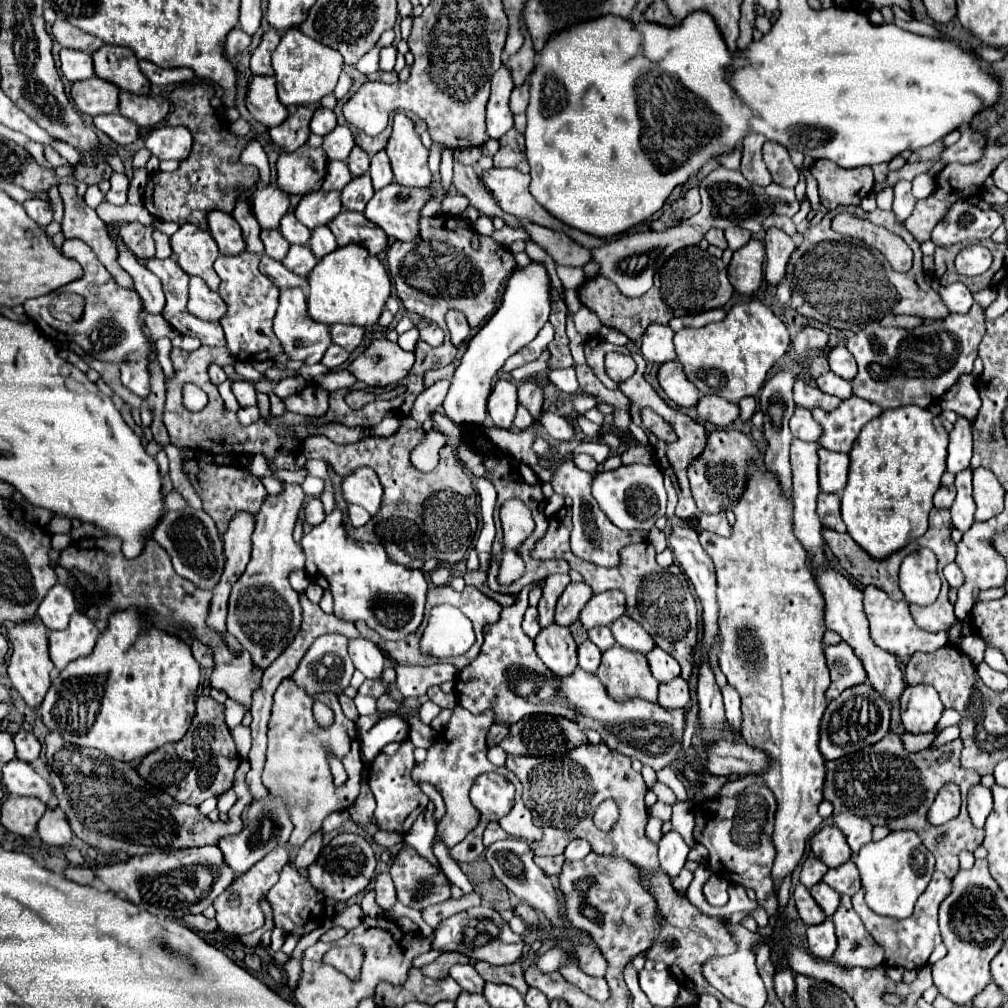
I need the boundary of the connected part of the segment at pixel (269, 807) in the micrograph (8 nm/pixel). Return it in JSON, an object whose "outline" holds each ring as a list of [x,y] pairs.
{"outline":[[[268,794],[266,800],[250,804],[246,828],[242,828],[240,834],[224,836],[216,846],[220,848],[226,866],[232,868],[234,874],[244,874],[246,870],[250,870],[252,864],[256,864],[268,852],[272,852],[276,846],[280,846],[280,842],[282,842],[282,846],[286,846],[288,840],[290,840],[290,832],[292,832],[292,824],[290,824],[286,806],[282,804],[282,800],[278,800],[278,798],[274,798],[274,796]]]}

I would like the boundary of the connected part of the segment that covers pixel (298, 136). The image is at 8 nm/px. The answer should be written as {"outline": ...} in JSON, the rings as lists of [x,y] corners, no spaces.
{"outline":[[[300,106],[286,122],[268,130],[272,144],[278,146],[282,152],[296,152],[300,146],[306,144],[310,136],[310,118],[312,110],[308,106]]]}

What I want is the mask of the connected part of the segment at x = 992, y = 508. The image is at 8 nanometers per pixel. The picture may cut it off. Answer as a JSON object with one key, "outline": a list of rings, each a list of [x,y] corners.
{"outline":[[[974,468],[974,502],[976,520],[990,520],[1004,508],[1004,488],[988,468]]]}

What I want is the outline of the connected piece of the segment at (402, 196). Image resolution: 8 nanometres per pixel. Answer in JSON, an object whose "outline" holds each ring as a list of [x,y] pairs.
{"outline":[[[392,182],[372,196],[364,214],[368,220],[374,220],[388,236],[412,242],[418,238],[420,210],[428,200],[432,200],[432,194],[432,186],[410,188]]]}

